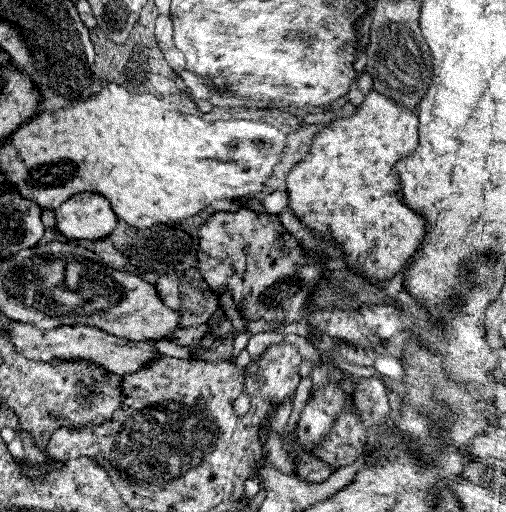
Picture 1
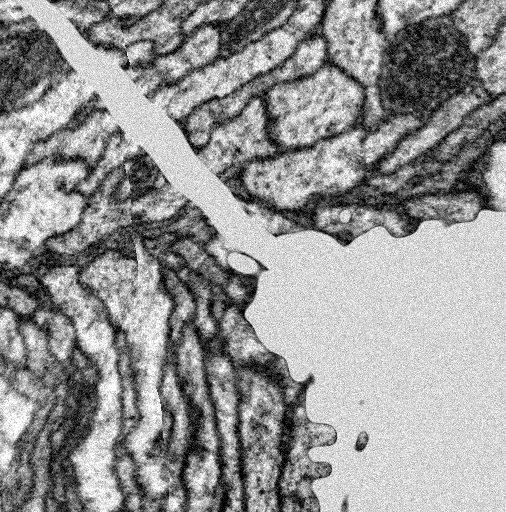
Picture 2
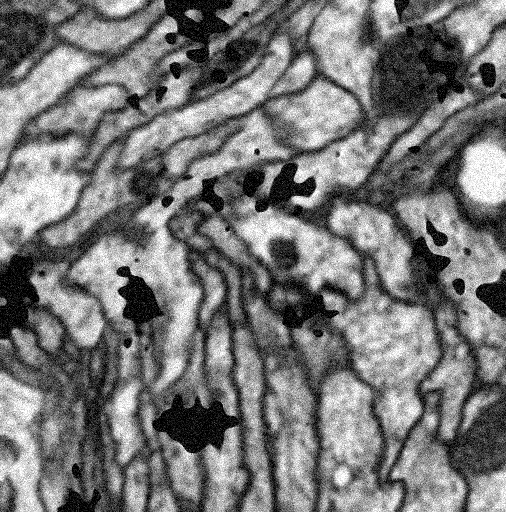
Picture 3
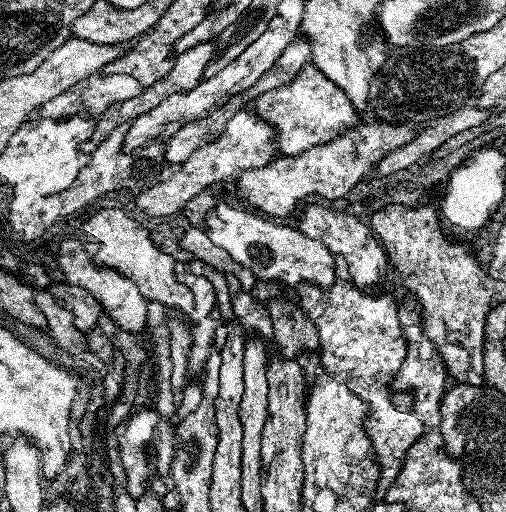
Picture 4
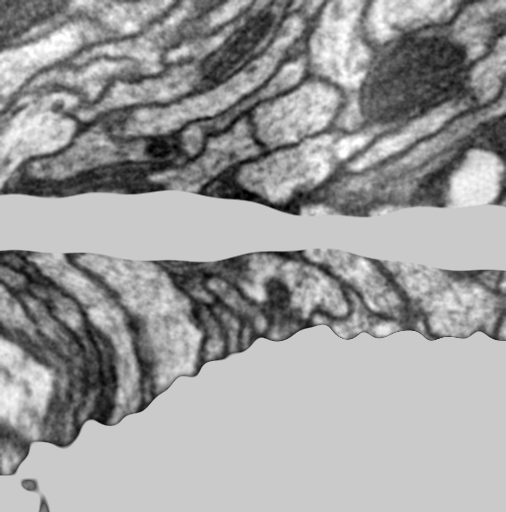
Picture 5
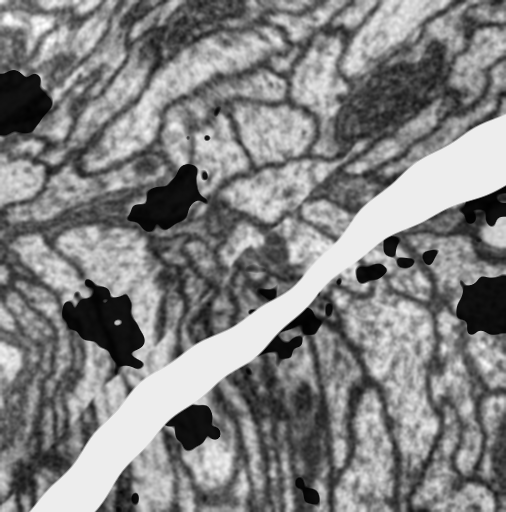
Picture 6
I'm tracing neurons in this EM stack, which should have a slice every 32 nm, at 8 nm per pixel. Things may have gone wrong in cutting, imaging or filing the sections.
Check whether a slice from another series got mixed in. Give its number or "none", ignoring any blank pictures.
1

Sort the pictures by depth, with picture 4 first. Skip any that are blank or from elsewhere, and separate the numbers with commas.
4, 3, 2, 5, 6

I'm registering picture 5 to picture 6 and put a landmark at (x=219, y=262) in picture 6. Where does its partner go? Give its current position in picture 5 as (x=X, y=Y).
(x=245, y=298)

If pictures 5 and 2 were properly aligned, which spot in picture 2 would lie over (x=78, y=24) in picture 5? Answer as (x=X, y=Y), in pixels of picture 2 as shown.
(x=74, y=81)

